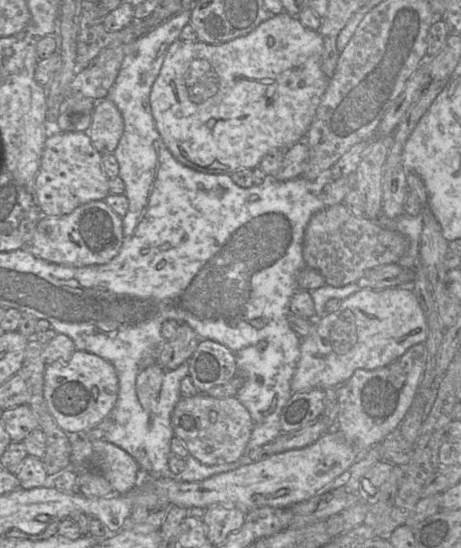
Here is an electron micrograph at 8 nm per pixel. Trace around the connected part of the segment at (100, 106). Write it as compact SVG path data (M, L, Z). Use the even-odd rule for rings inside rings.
M108 97L97 101L88 135L97 151L113 154L124 131L124 120L116 104Z

